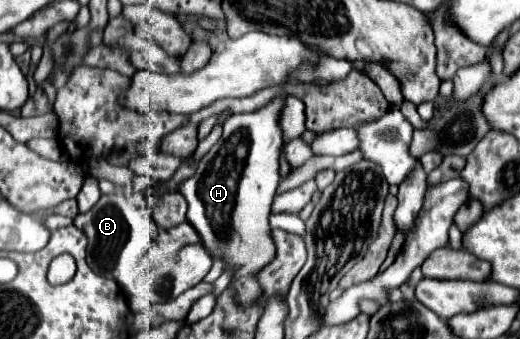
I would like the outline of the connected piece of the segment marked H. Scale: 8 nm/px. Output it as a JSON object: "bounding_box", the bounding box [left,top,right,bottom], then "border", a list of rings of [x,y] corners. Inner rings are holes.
{"bounding_box":[177,100,283,306],"border":[[[273,100],[273,104],[261,110],[227,118],[219,142],[197,162],[195,174],[177,186],[189,202],[187,218],[201,234],[203,246],[211,256],[219,256],[227,260],[231,268],[237,268],[231,284],[243,306],[261,296],[255,272],[273,260],[269,214],[281,180],[277,156],[283,144],[281,130],[277,130],[277,112],[281,112],[281,104],[283,100]]]}

